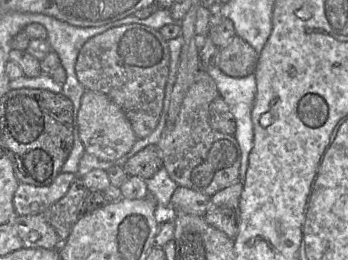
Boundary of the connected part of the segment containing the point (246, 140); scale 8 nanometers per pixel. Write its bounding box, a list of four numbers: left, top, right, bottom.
[204,66,256,182]

